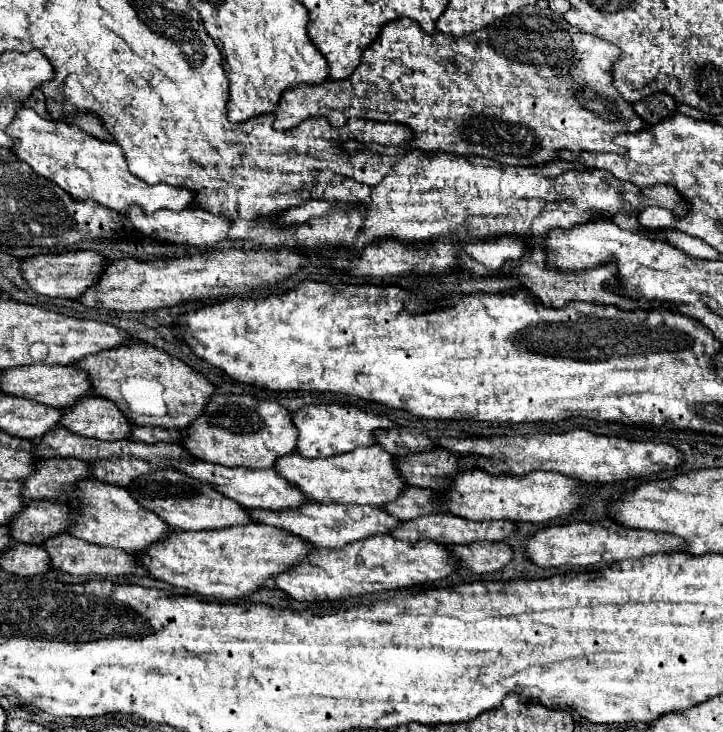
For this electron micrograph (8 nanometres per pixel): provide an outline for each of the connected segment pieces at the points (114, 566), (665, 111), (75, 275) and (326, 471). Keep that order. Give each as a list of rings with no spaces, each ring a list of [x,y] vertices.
[[[57,534],[57,536],[47,538],[43,542],[43,548],[49,554],[53,568],[67,572],[71,576],[95,576],[95,578],[97,576],[127,576],[127,574],[135,574],[141,568],[139,562],[135,560],[135,556],[125,550],[87,544],[85,540],[71,538],[69,534]]]
[[[655,94],[655,96],[649,96],[647,100],[635,102],[633,108],[643,120],[649,120],[647,124],[657,124],[659,120],[665,120],[667,116],[675,116],[677,102],[675,98],[667,94]]]
[[[77,250],[77,252],[65,252],[65,254],[37,254],[37,256],[25,258],[21,260],[21,272],[23,272],[23,278],[29,282],[31,290],[35,290],[37,294],[73,300],[99,280],[105,264],[107,260],[101,258],[97,252]]]
[[[381,446],[355,448],[347,454],[331,456],[331,458],[303,458],[299,454],[281,456],[279,466],[275,466],[279,476],[291,480],[301,492],[311,496],[311,502],[319,504],[359,504],[359,506],[385,506],[395,500],[405,482],[395,468],[395,458],[385,452]]]

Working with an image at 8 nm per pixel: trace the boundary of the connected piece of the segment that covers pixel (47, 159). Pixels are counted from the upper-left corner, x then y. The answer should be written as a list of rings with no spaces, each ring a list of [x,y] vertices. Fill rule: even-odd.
[[[21,108],[15,114],[15,120],[7,126],[7,134],[15,138],[11,152],[21,162],[27,162],[39,176],[55,182],[73,198],[91,198],[121,214],[127,214],[129,206],[133,204],[139,204],[147,214],[161,208],[185,210],[193,204],[195,192],[191,190],[173,188],[167,184],[143,184],[143,180],[129,172],[125,156],[117,144],[99,140],[75,124],[53,124],[51,120],[41,118],[35,110]]]

